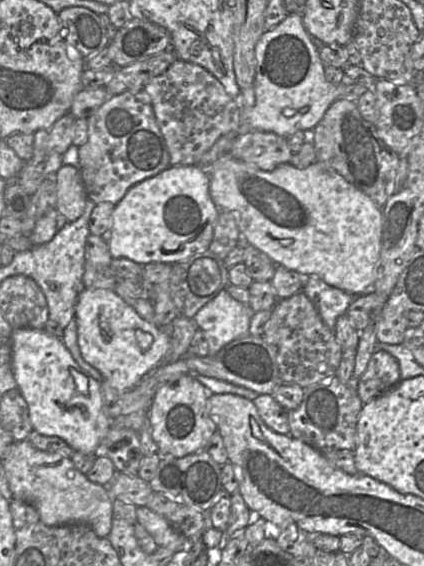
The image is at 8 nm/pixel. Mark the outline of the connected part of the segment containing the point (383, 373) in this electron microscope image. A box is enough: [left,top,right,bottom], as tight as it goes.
[355,350,401,403]

